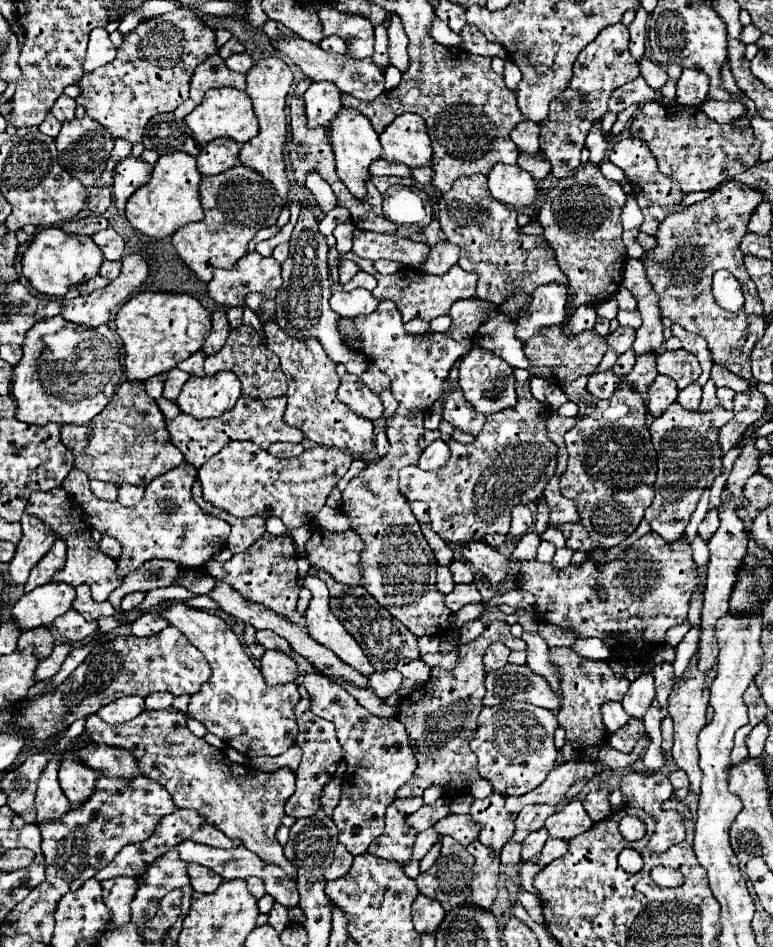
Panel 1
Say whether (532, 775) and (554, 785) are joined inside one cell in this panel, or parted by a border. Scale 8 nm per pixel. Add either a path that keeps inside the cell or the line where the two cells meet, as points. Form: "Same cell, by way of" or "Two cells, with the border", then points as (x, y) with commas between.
Two cells, with the border (506, 796), (522, 796), (533, 791), (540, 783), (546, 780), (548, 773), (551, 773), (556, 765)

